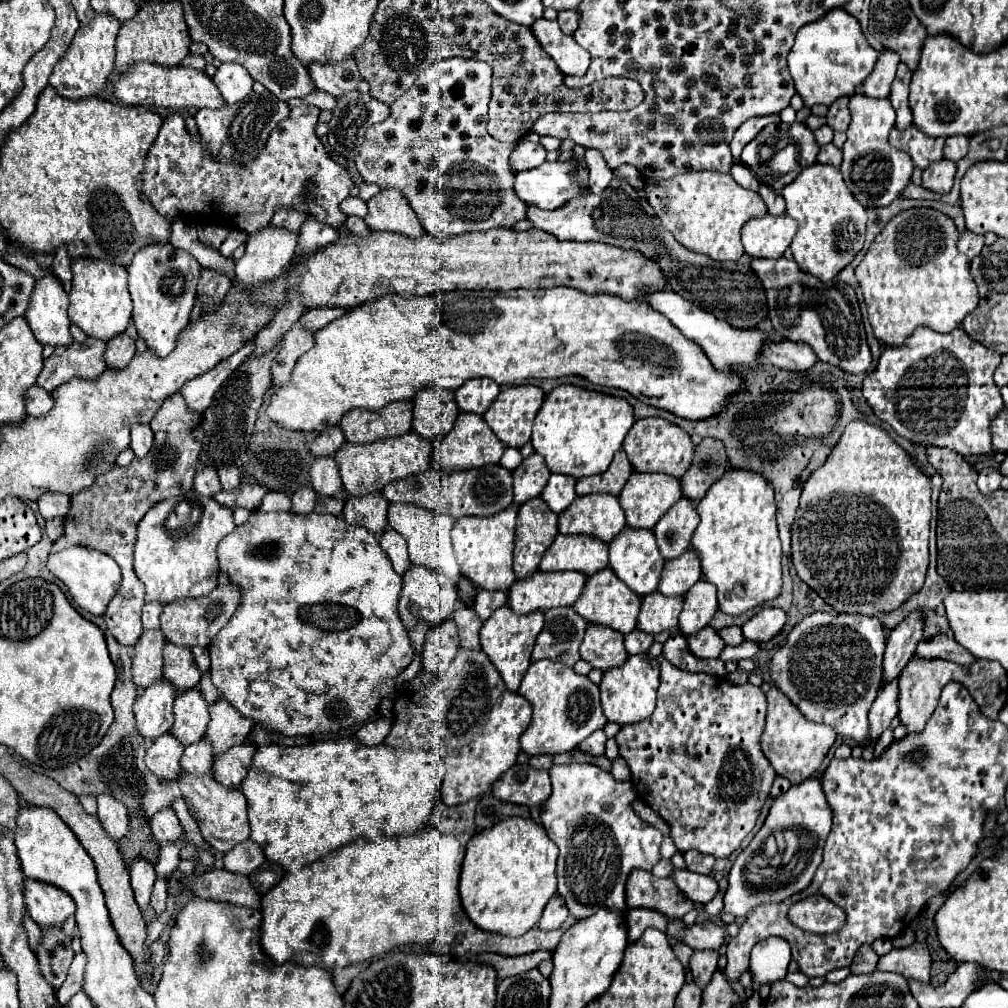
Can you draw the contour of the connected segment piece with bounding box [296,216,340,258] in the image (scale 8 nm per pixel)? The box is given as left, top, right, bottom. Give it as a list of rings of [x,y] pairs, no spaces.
[[[308,216],[308,220],[300,228],[300,240],[298,240],[298,248],[296,248],[296,258],[316,252],[318,248],[334,242],[338,236],[340,236],[340,230],[336,226],[324,224],[324,222],[316,220],[314,216]]]

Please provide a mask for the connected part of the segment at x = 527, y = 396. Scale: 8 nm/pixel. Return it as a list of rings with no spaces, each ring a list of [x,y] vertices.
[[[534,384],[504,386],[484,420],[506,446],[522,448],[530,440],[532,422],[542,400],[544,392]]]

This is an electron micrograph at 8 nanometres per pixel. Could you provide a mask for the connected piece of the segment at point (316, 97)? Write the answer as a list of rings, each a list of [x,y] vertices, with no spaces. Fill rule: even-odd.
[[[314,90],[312,94],[308,94],[306,98],[298,98],[298,100],[290,100],[288,104],[292,106],[292,102],[294,102],[294,106],[302,106],[302,104],[314,104],[316,108],[320,108],[320,110],[332,110],[334,106],[336,106],[336,98],[332,98],[332,96],[328,96],[326,92],[320,92],[320,90]]]

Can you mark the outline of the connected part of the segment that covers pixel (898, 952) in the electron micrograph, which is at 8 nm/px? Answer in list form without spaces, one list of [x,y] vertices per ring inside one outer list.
[[[912,944],[908,948],[892,948],[880,958],[878,970],[890,970],[902,974],[906,980],[930,982],[930,954],[926,944]]]

